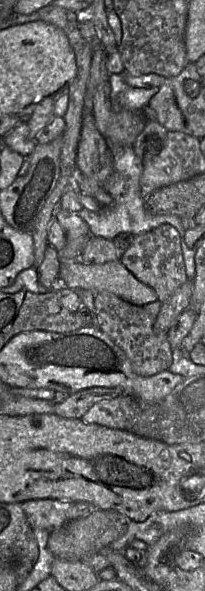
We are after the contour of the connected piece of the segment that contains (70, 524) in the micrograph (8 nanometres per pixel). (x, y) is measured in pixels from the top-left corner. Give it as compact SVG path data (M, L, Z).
M95 509L90 514L68 521L62 527L51 531L48 549L56 559L82 561L87 556L109 547L112 542L124 535L129 521L130 519L119 512Z

